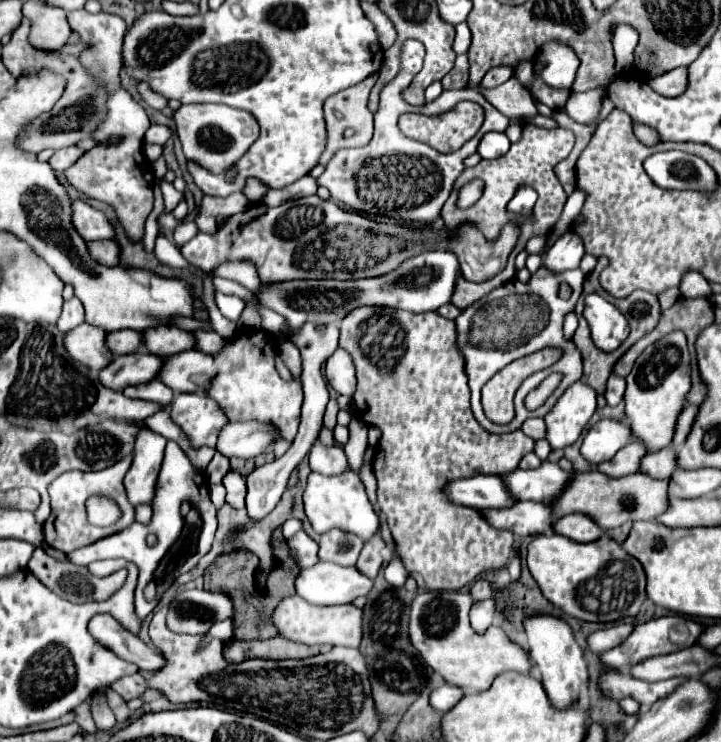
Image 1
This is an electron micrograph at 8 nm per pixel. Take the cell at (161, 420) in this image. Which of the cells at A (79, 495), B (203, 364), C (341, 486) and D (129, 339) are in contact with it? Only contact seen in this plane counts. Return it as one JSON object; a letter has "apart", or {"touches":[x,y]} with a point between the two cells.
{"A":"apart","B":"apart","C":"apart","D":"apart"}

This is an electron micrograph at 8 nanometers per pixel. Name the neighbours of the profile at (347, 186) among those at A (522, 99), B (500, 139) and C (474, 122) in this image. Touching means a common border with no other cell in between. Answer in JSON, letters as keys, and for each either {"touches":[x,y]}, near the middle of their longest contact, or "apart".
{"A":{"touches":[492,105]},"B":{"touches":[484,134]},"C":{"touches":[436,148]}}

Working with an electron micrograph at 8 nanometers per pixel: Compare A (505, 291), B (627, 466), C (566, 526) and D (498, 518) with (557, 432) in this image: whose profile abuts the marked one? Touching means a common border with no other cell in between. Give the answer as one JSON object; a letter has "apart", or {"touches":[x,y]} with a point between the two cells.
{"A":{"touches":[558,398]},"B":"apart","C":"apart","D":"apart"}

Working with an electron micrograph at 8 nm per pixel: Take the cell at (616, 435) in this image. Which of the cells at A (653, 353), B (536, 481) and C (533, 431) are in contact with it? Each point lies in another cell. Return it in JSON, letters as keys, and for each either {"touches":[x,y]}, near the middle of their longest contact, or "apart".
{"A":{"touches":[630,429]},"B":"apart","C":"apart"}

